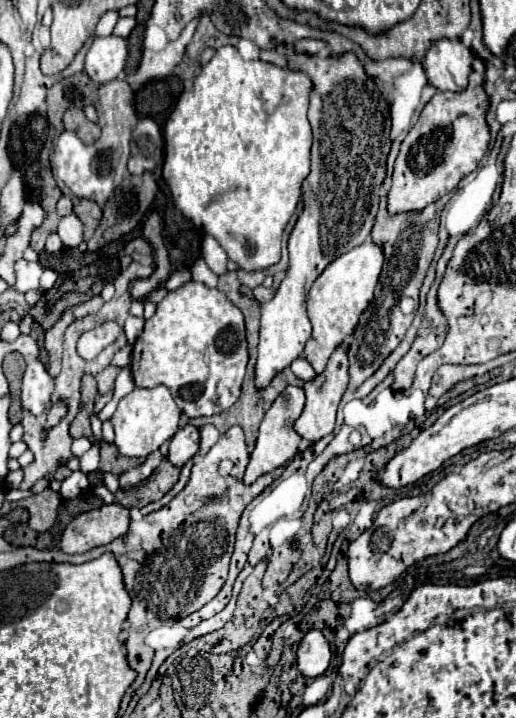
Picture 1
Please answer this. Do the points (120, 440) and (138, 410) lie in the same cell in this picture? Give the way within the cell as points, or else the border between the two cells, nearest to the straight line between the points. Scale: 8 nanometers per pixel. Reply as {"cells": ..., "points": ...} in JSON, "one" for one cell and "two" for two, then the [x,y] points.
{"cells":"one","points":[[135,425]]}

